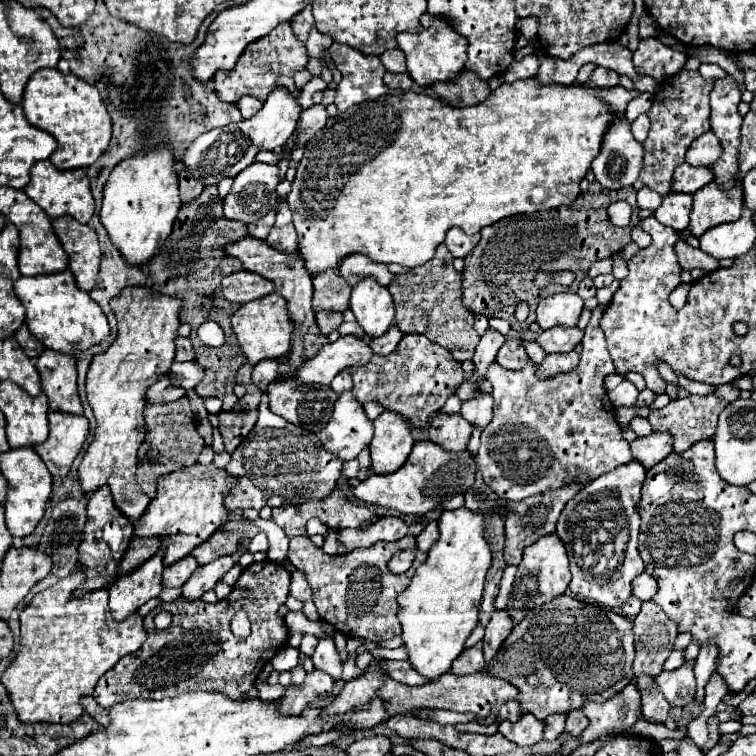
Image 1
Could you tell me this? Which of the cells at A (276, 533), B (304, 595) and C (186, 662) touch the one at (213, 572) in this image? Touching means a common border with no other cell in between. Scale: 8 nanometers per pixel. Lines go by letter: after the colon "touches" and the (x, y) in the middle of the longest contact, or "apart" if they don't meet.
A: apart
B: apart
C: touches (189, 600)

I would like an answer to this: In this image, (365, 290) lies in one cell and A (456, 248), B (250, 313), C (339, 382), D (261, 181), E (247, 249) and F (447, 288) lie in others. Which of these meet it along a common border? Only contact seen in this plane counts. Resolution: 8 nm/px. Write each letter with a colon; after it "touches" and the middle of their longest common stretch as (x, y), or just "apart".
A: apart
B: apart
C: apart
D: apart
E: apart
F: touches (393, 303)

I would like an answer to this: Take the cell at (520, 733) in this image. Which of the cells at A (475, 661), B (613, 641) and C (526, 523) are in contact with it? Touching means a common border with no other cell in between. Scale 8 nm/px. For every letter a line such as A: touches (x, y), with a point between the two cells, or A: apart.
A: apart
B: touches (534, 715)
C: apart

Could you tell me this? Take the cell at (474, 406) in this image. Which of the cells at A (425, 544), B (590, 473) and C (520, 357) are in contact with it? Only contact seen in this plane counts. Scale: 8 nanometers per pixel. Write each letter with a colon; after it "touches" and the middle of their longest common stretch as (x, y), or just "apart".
A: apart
B: touches (492, 410)
C: apart

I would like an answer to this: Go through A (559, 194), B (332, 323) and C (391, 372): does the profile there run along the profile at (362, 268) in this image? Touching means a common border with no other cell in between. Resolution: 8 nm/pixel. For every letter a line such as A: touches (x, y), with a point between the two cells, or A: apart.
A: touches (361, 254)
B: apart
C: apart

